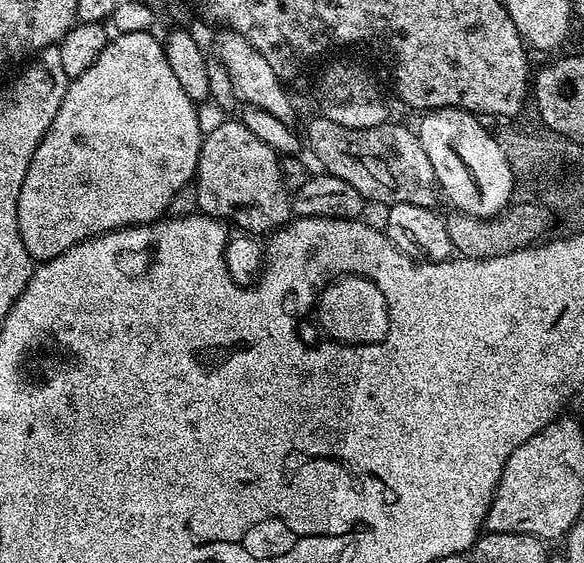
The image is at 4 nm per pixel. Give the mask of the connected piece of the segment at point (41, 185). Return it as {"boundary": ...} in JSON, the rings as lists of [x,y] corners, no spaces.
{"boundary":[[[147,30],[138,33],[118,34],[107,43],[106,48],[79,76],[73,77],[66,85],[60,106],[48,126],[48,130],[42,136],[42,141],[36,146],[32,154],[32,162],[28,166],[28,172],[24,174],[24,186],[20,186],[16,214],[18,215],[18,230],[24,246],[28,250],[30,259],[35,262],[51,260],[64,250],[76,246],[85,240],[91,240],[93,236],[102,236],[105,232],[114,232],[118,228],[132,228],[136,224],[152,224],[169,209],[172,198],[184,187],[193,181],[198,171],[198,155],[202,149],[203,134],[198,125],[198,111],[195,101],[184,94],[180,87],[180,81],[166,57],[166,49],[163,41],[153,36],[154,32]]]}

